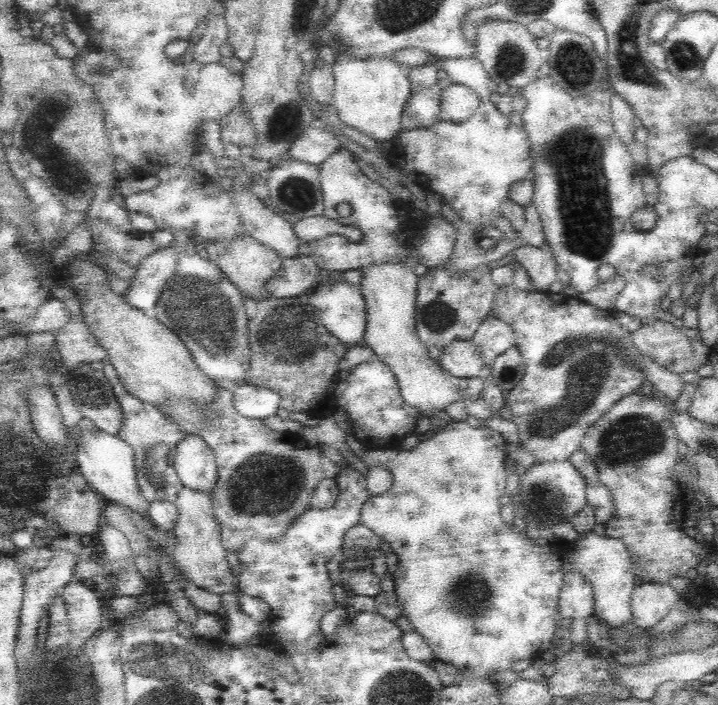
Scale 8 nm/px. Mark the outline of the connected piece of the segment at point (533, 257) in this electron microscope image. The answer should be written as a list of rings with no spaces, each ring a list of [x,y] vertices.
[[[520,246],[512,252],[514,262],[520,262],[522,270],[526,268],[532,288],[536,292],[546,292],[556,280],[556,258],[550,248],[534,248],[534,246]]]

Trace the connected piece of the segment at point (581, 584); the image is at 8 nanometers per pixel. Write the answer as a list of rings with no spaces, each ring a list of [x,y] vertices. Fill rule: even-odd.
[[[576,572],[566,574],[564,588],[560,592],[560,614],[562,618],[588,618],[596,612],[596,600],[594,600],[594,586],[586,582],[584,576]]]

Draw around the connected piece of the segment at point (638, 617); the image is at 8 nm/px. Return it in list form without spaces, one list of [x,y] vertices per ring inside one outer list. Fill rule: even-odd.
[[[642,584],[632,592],[630,608],[632,622],[638,628],[652,630],[658,622],[662,622],[670,610],[676,608],[680,594],[670,584]]]

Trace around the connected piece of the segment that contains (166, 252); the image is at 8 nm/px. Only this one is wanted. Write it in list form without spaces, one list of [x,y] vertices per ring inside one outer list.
[[[174,242],[150,254],[136,268],[136,276],[130,280],[130,288],[126,290],[124,298],[134,308],[140,308],[144,312],[150,308],[156,308],[162,296],[162,290],[166,288],[166,284],[172,280],[176,272],[178,260],[180,260],[180,252]]]

